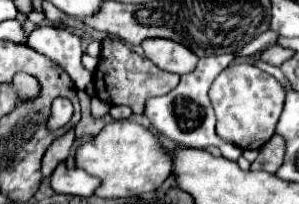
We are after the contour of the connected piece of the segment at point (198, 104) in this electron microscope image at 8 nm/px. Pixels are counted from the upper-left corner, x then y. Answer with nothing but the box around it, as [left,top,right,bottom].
[144,54,242,160]

